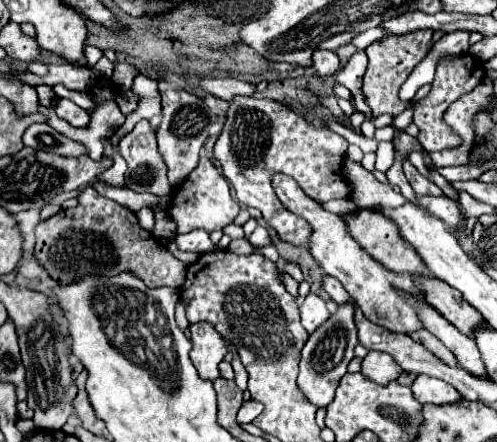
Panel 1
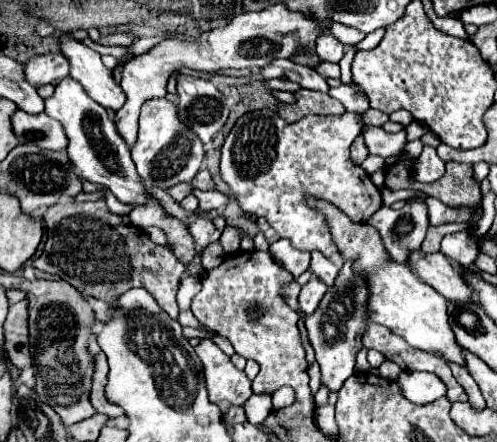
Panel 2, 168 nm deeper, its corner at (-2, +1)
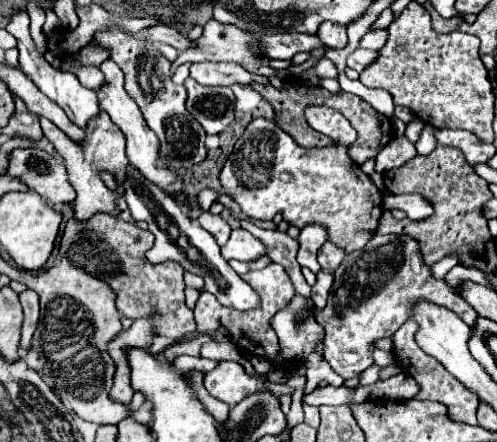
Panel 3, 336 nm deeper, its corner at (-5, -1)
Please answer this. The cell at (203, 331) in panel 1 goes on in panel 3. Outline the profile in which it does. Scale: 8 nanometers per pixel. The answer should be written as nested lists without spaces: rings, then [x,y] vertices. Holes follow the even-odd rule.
[[[220,360],[218,366],[204,376],[204,388],[210,392],[210,396],[236,406],[244,398],[256,394],[266,378],[266,374],[250,376],[238,362]]]

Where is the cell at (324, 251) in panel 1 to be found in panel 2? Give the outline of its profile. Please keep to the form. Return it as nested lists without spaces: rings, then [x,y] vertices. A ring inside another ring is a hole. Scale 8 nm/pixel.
[[[311,198],[309,202],[317,210],[323,210],[323,214],[327,216],[333,240],[339,246],[341,254],[345,256],[345,260],[351,260],[351,258],[355,260],[353,270],[359,274],[367,274],[367,280],[371,286],[369,320],[383,324],[395,334],[403,336],[413,348],[425,350],[429,354],[439,354],[447,362],[453,362],[465,368],[467,362],[463,358],[461,346],[455,340],[455,332],[451,330],[451,324],[449,324],[447,300],[439,292],[435,292],[435,288],[425,284],[417,274],[413,274],[409,266],[391,262],[387,252],[383,250],[379,232],[373,226],[351,222],[341,210],[337,210],[335,206],[327,202],[321,202],[315,198]]]

